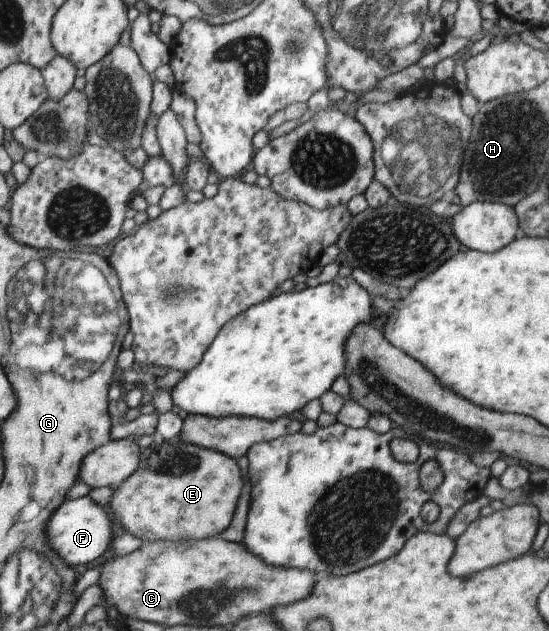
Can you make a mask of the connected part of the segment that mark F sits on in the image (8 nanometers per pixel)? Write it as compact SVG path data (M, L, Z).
M89 496L65 500L53 515L50 516L46 538L56 550L59 558L70 566L90 564L105 554L112 542L112 528L110 518L101 505L95 504Z

